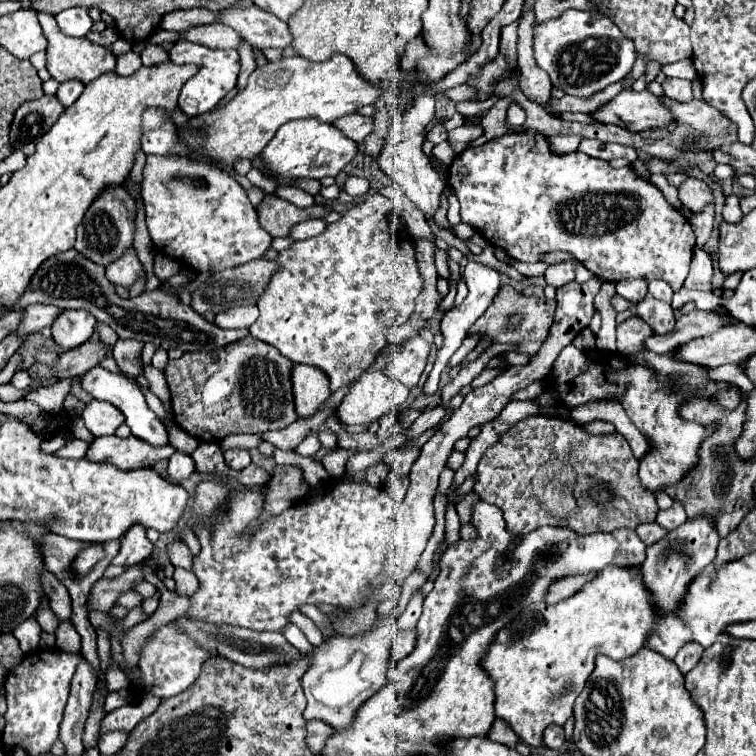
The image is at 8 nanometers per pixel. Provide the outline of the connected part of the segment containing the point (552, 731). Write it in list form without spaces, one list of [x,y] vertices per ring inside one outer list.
[[[553,724],[553,726],[547,726],[545,728],[545,734],[543,734],[543,742],[549,746],[549,748],[561,748],[563,746],[563,728]]]

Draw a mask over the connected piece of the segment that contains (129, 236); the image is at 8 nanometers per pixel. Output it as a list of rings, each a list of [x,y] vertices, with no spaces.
[[[119,184],[119,186],[107,186],[87,208],[85,218],[77,226],[77,240],[75,240],[75,250],[81,252],[83,256],[91,258],[97,264],[109,264],[117,260],[125,248],[131,246],[133,242],[133,232],[135,232],[135,202],[129,196],[129,192]]]

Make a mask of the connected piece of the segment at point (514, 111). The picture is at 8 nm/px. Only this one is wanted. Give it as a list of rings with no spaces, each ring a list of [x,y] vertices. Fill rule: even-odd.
[[[511,104],[509,106],[509,110],[507,110],[507,122],[511,126],[523,126],[525,118],[527,118],[527,114],[525,114],[525,110],[519,104]]]

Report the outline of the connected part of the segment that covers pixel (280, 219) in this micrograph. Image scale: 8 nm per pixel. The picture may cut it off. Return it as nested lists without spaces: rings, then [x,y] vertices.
[[[265,196],[263,202],[257,206],[258,221],[273,238],[287,237],[295,224],[309,218],[323,218],[325,214],[327,210],[323,206],[297,208],[277,196]]]

